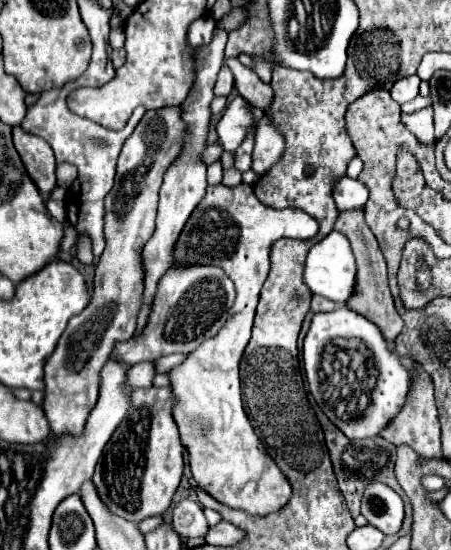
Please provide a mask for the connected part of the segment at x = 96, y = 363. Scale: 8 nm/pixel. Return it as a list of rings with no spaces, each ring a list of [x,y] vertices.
[[[181,106],[147,110],[121,148],[115,186],[105,198],[107,246],[97,262],[91,302],[79,316],[69,320],[65,334],[45,364],[43,410],[55,434],[79,434],[83,430],[89,410],[93,410],[99,396],[99,372],[103,364],[111,358],[115,344],[129,340],[135,332],[143,292],[141,250],[155,230],[163,174],[181,154],[185,130],[187,124],[181,120]]]

